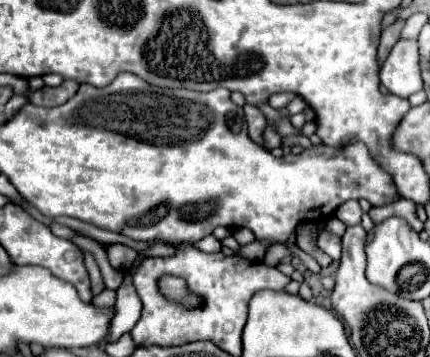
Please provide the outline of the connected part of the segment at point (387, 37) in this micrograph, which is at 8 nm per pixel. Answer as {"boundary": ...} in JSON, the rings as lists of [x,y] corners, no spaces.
{"boundary":[[[395,20],[391,26],[387,26],[381,34],[381,44],[379,44],[379,62],[383,62],[387,58],[387,54],[391,52],[391,48],[399,42],[399,36],[401,36],[401,30],[405,26],[405,20]]]}

